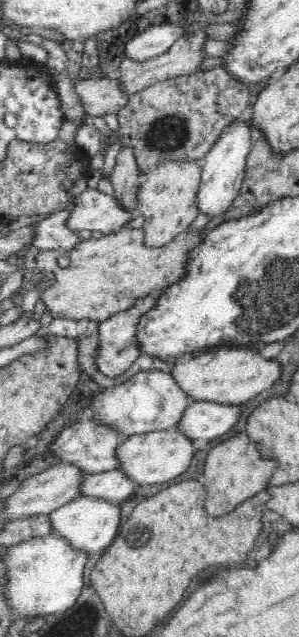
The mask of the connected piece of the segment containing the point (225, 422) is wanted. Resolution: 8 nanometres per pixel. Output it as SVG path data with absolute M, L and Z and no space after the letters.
M191 401L175 429L191 442L202 446L227 433L239 421L241 412L240 405Z

